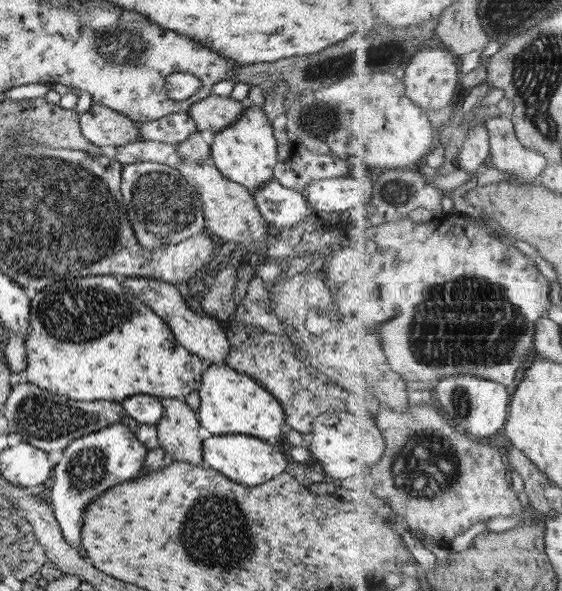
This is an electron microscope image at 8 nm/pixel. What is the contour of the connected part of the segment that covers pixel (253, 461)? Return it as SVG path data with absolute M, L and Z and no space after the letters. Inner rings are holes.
M211 435L202 441L203 464L220 472L229 480L247 487L254 487L285 470L287 460L283 451L273 442L262 441L247 435Z

